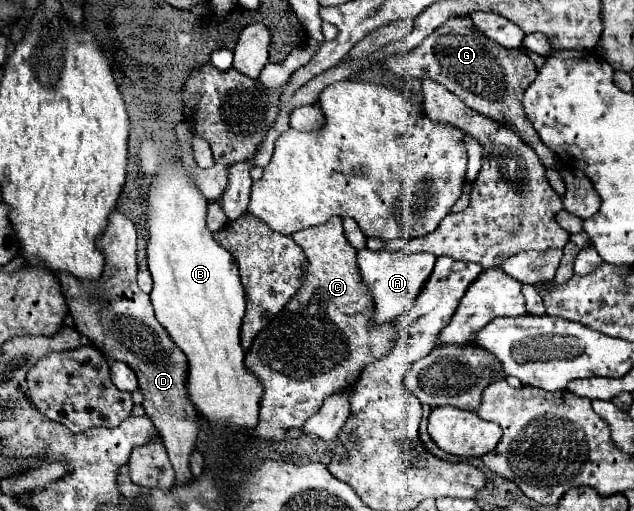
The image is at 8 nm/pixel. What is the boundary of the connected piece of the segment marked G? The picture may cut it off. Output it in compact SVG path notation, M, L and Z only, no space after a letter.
M452 16L452 20L444 22L424 42L420 42L418 48L388 56L388 60L382 60L382 66L402 78L432 78L434 82L446 86L468 108L516 130L518 136L536 150L546 168L556 166L556 154L534 132L532 122L526 118L522 108L524 90L532 84L538 72L534 62L522 48L510 50L494 40L488 40L488 36L484 36L468 16Z

